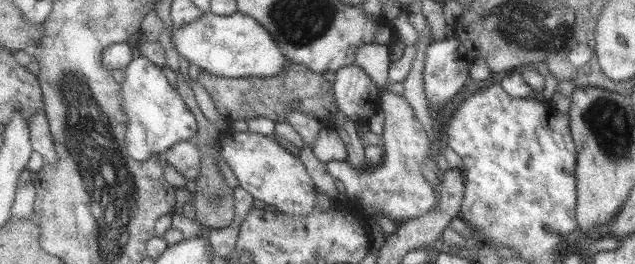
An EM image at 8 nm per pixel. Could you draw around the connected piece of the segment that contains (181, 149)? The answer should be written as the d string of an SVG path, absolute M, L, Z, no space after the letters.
M183 140L165 152L166 163L171 165L191 184L199 175L201 154L193 141Z

